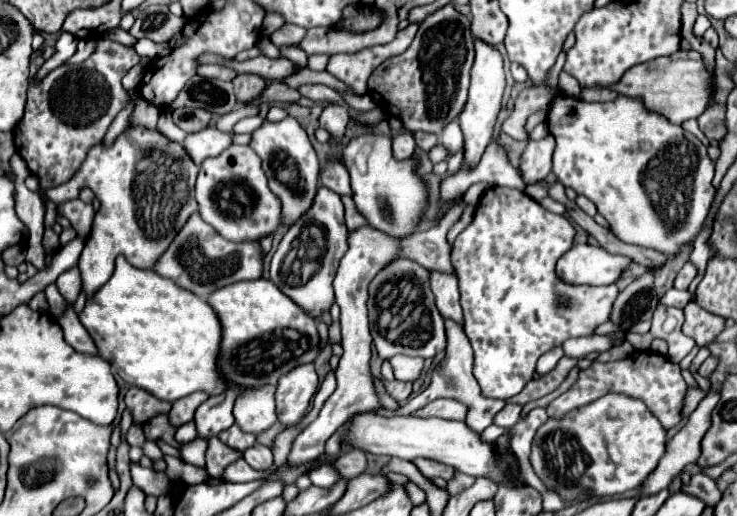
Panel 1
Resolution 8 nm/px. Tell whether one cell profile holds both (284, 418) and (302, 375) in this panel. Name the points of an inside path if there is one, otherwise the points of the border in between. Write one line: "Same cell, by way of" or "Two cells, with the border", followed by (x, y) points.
Same cell, by way of (291, 406)

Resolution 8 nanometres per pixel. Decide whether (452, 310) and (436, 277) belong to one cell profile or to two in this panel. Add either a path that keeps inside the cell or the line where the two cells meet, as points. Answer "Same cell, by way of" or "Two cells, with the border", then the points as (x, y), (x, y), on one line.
Same cell, by way of (442, 296)

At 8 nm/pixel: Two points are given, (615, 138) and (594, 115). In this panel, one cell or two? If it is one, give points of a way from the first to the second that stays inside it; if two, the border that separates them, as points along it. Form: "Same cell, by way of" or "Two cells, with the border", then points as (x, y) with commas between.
Same cell, by way of (607, 125)

